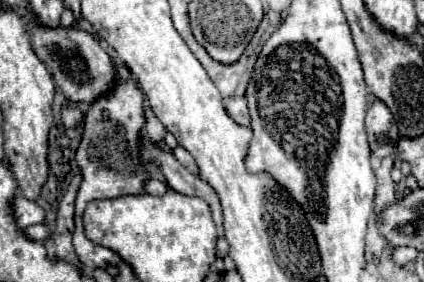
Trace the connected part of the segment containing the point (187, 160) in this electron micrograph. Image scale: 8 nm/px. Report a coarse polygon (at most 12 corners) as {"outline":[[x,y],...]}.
{"outline":[[181,145],[173,149],[177,161],[191,173],[199,173],[193,155]]}

